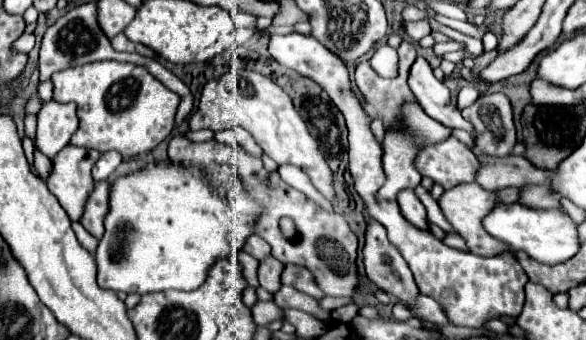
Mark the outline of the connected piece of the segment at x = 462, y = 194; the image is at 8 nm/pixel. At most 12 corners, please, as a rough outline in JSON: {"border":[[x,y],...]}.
{"border":[[478,183],[444,191],[444,217],[472,253],[494,257],[512,249],[488,235],[482,219],[496,201],[512,204],[519,190],[495,192]]}

